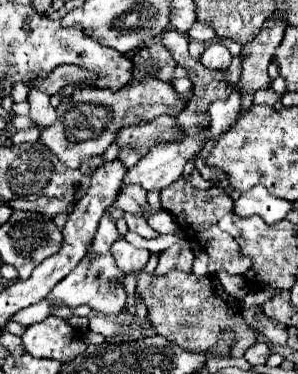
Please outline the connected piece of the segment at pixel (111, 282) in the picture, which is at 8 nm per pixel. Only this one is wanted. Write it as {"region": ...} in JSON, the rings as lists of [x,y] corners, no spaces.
{"region":[[[107,214],[101,218],[99,222],[99,228],[97,228],[97,236],[91,244],[91,254],[87,254],[79,266],[67,276],[63,278],[61,282],[57,282],[57,286],[47,294],[47,298],[39,300],[37,304],[31,304],[27,308],[23,308],[21,312],[17,312],[17,322],[23,324],[23,326],[31,326],[35,322],[43,322],[47,316],[51,316],[57,308],[63,308],[63,306],[69,306],[69,308],[77,308],[81,304],[87,304],[91,306],[93,310],[101,312],[101,314],[107,314],[107,316],[115,316],[119,314],[121,310],[125,310],[125,304],[127,304],[127,294],[123,290],[123,284],[119,282],[119,276],[121,272],[117,270],[115,266],[115,260],[111,256],[111,244],[119,238],[117,234],[117,228],[115,228],[115,220],[111,220]]]}

